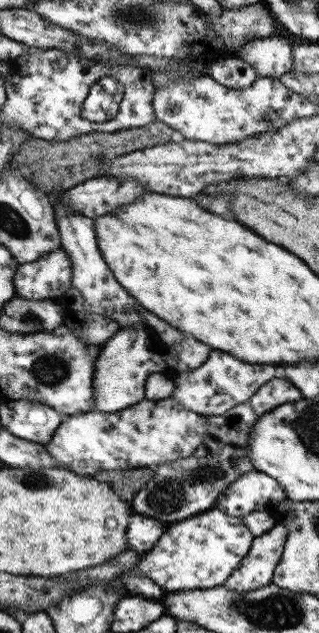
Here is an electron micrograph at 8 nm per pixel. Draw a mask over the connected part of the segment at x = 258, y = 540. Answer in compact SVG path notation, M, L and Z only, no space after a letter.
M280 521L271 530L254 536L247 555L223 584L237 592L252 591L270 584L276 564L282 557L285 540L286 527Z

